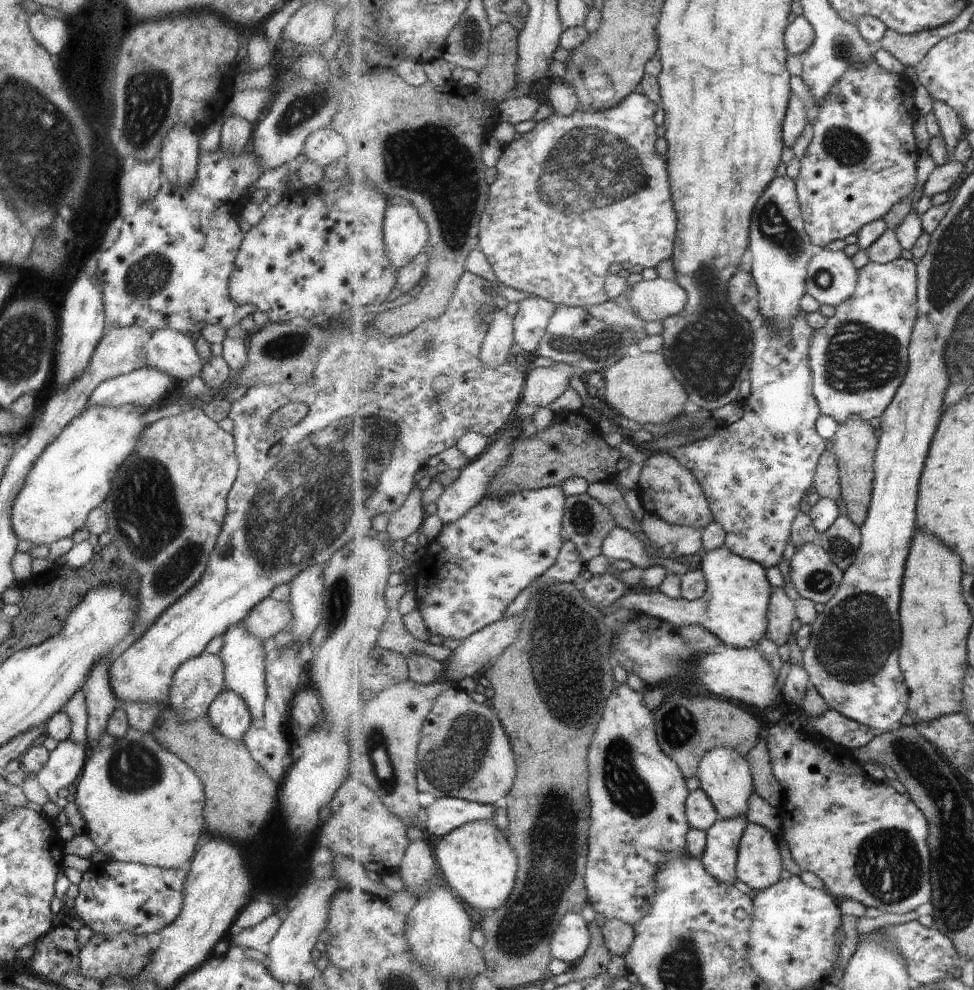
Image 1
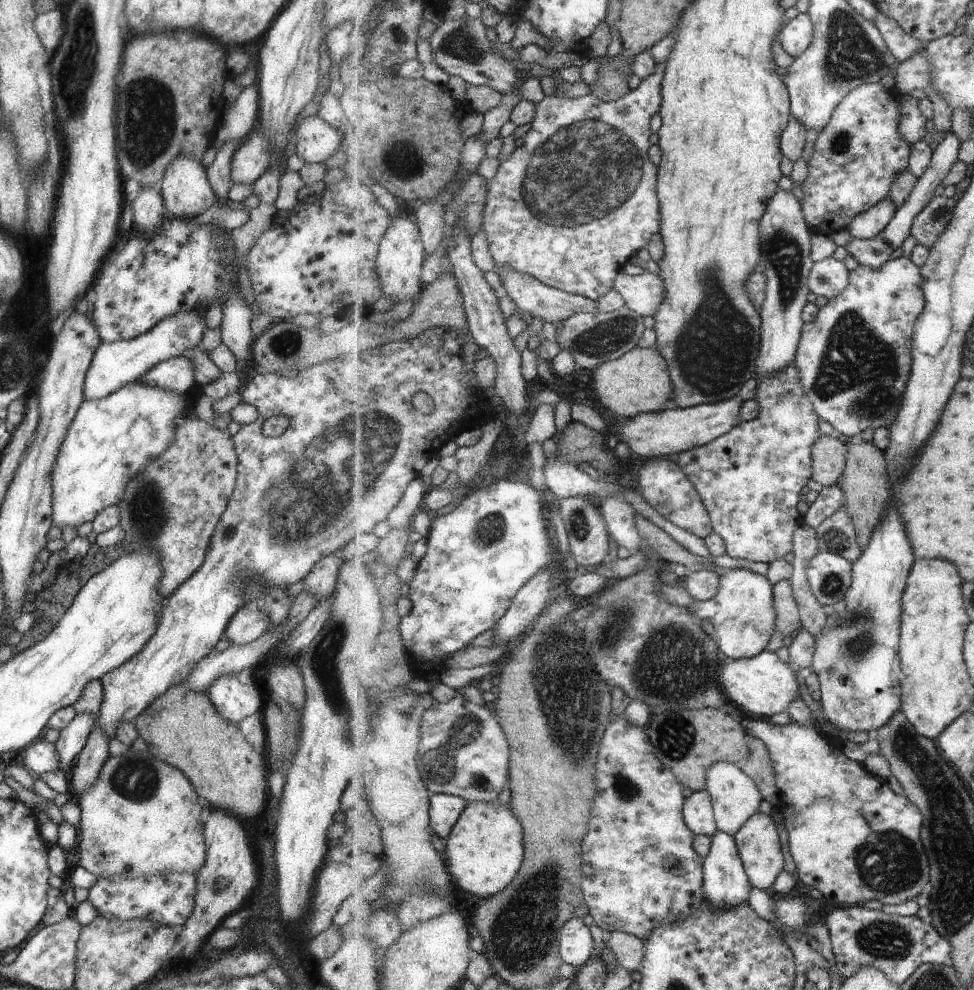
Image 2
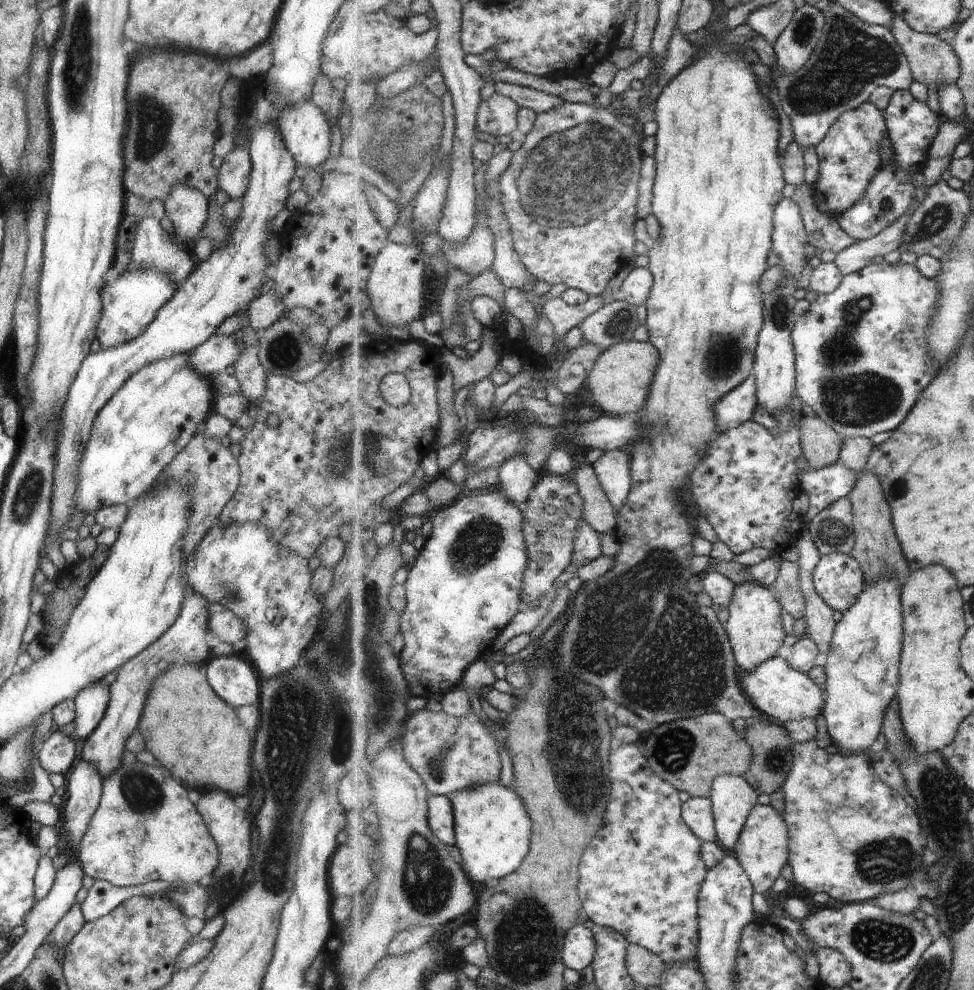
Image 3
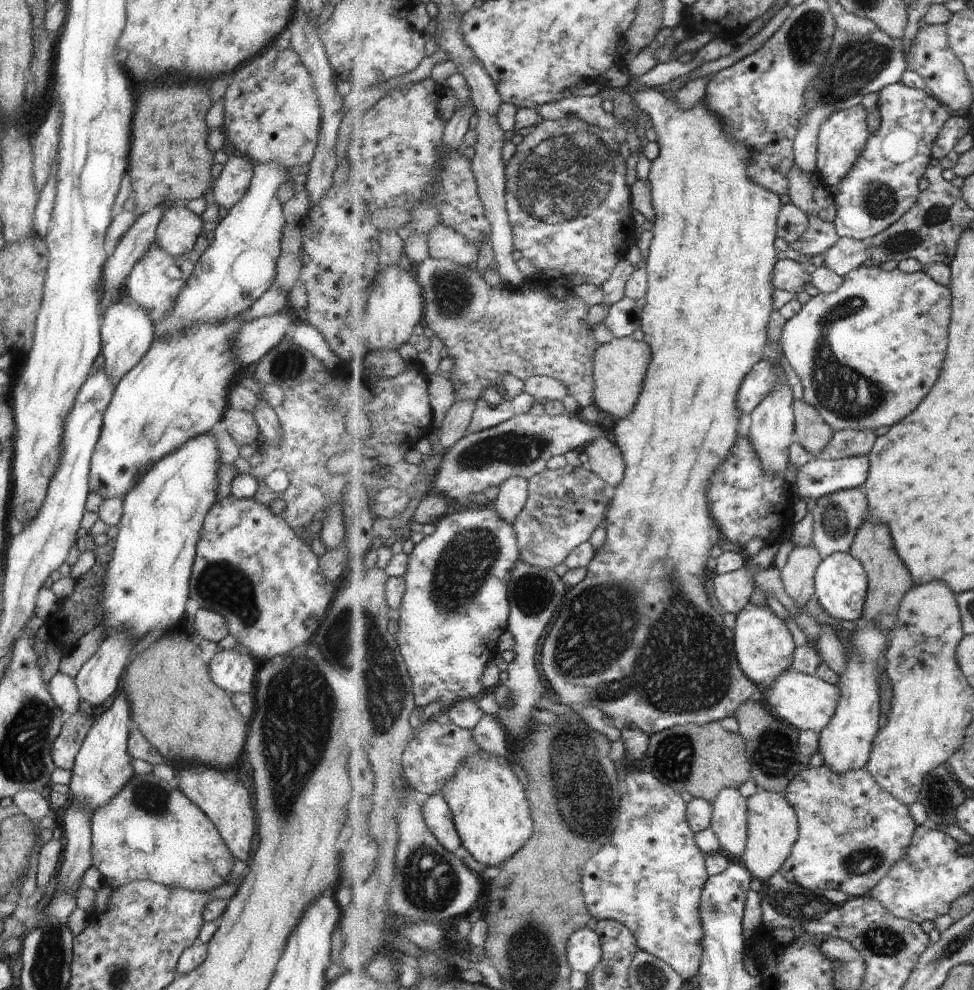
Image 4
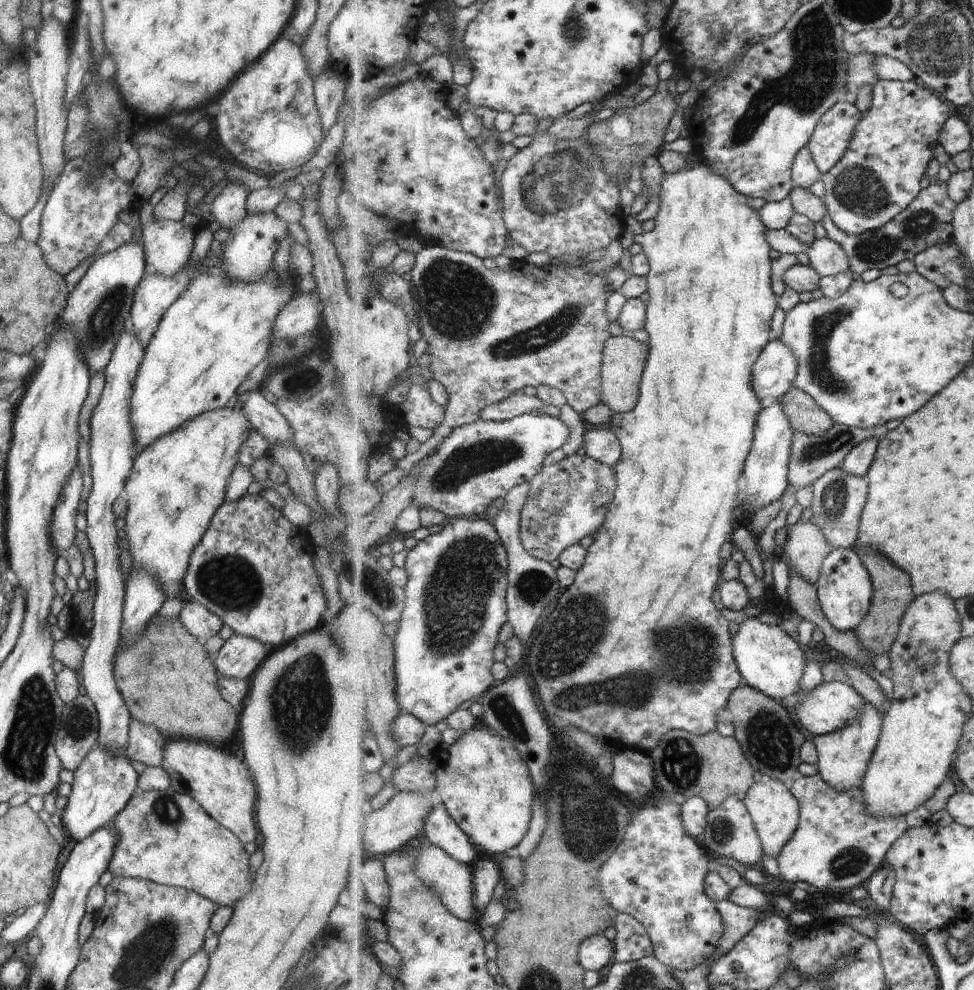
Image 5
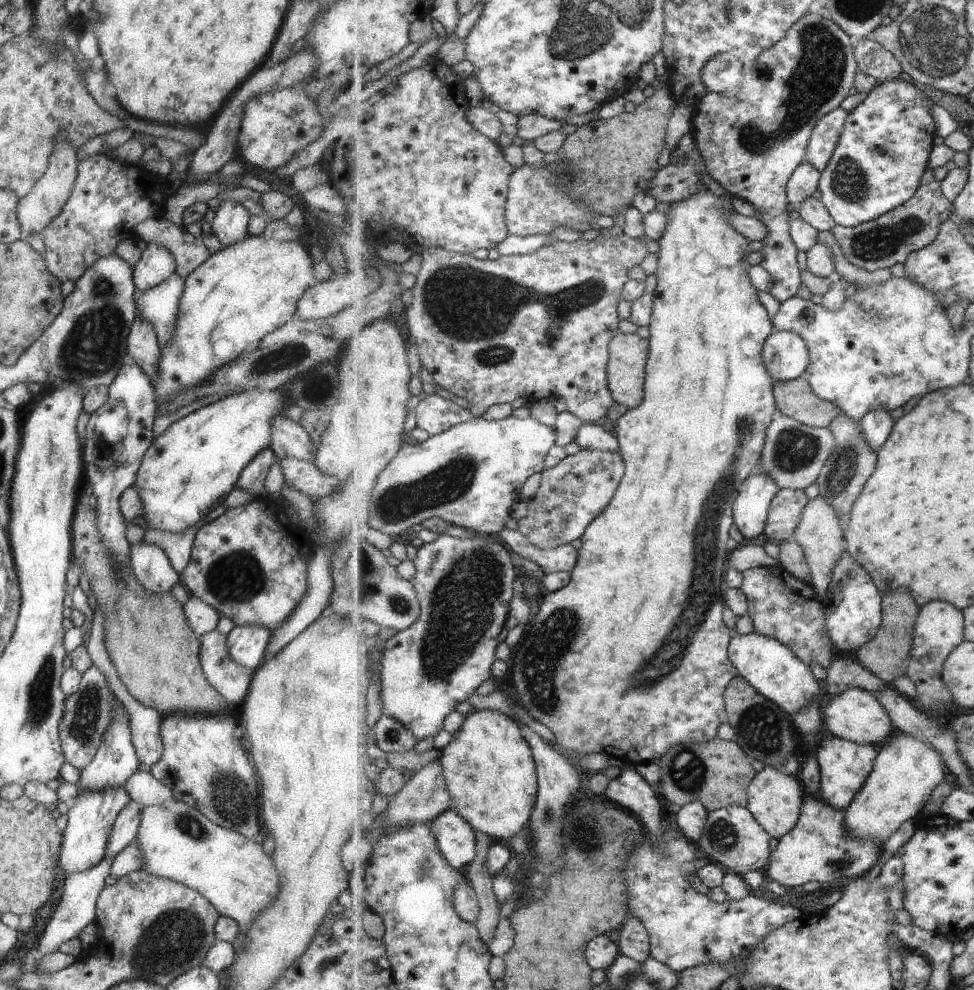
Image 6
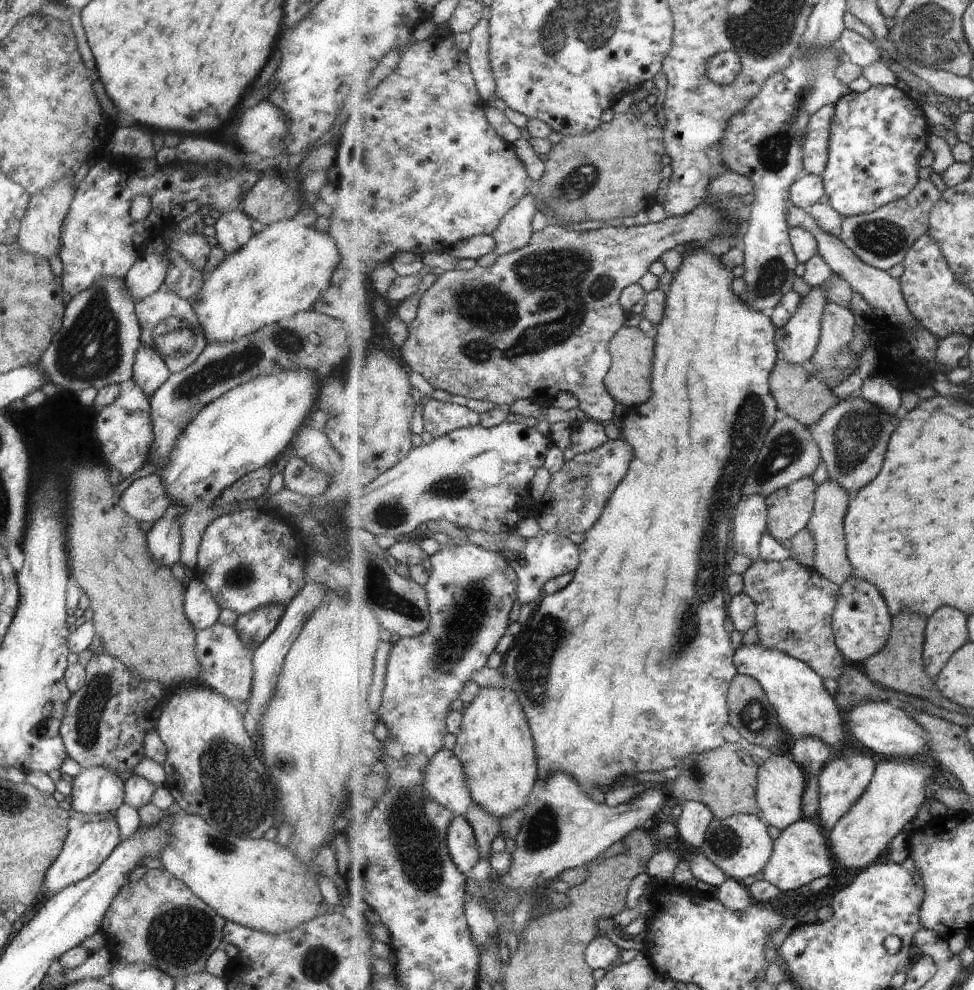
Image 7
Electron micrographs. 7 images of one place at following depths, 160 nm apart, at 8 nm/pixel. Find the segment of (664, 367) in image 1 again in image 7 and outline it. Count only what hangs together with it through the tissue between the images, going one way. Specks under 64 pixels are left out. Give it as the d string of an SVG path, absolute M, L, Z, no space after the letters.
M624 326L618 334L610 340L610 351L613 363L606 376L606 387L620 404L626 406L641 406L651 396L651 372L653 372L653 356L655 356L656 342L654 336L649 336L639 327Z

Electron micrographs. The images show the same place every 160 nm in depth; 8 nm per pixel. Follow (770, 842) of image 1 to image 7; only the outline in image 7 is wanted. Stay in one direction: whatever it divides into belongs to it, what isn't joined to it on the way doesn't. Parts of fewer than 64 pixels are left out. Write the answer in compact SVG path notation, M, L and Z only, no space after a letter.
M773 755L760 766L758 772L758 805L763 820L771 826L784 831L802 819L803 797L808 785L807 772L801 770L799 763L790 755Z

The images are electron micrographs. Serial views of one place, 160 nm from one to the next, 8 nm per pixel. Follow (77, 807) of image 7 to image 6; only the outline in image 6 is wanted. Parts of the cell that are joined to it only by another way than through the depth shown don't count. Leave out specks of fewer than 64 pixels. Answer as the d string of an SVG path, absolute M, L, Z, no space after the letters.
M115 698L116 704L112 707L112 719L103 731L101 744L97 747L89 764L80 770L76 785L81 791L102 791L107 787L123 786L127 777L137 770L138 758L130 739L130 728L125 708L121 706L119 698Z

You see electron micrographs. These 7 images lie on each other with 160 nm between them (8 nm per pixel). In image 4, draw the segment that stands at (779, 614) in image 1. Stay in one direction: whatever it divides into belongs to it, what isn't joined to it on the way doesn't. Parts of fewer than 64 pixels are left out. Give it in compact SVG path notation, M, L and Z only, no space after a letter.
M811 540L806 545L794 545L789 553L785 568L780 572L785 590L789 596L793 597L793 600L796 600L796 603L800 606L800 612L809 601L816 598L816 572L822 560L818 548Z

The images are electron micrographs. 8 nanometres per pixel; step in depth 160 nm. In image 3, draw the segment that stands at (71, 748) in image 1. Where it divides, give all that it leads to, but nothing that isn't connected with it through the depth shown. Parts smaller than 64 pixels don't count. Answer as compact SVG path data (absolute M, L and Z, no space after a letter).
M101 682L89 684L87 688L81 688L75 694L74 710L75 718L74 730L70 737L77 742L78 746L85 738L95 730L95 726L99 724L109 700L108 686L103 686Z

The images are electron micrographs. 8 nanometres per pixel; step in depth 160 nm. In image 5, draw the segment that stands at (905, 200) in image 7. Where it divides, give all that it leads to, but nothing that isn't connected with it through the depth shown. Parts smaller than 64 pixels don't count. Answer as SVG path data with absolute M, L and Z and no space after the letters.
M936 159L930 162L927 176L930 177L928 187L922 189L917 198L895 219L890 220L885 226L874 231L869 231L857 236L843 232L827 213L820 223L825 226L828 237L838 242L848 254L850 270L863 274L867 270L883 270L887 266L897 266L903 260L914 260L924 250L932 246L950 243L954 240L954 210L957 203L951 200L948 193L948 184L939 180L938 174L943 164Z

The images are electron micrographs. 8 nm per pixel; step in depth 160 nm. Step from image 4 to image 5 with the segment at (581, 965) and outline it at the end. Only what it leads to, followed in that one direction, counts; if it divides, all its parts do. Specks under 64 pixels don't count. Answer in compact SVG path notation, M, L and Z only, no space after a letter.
M603 934L591 935L579 948L579 960L587 971L605 973L614 960L614 941Z

